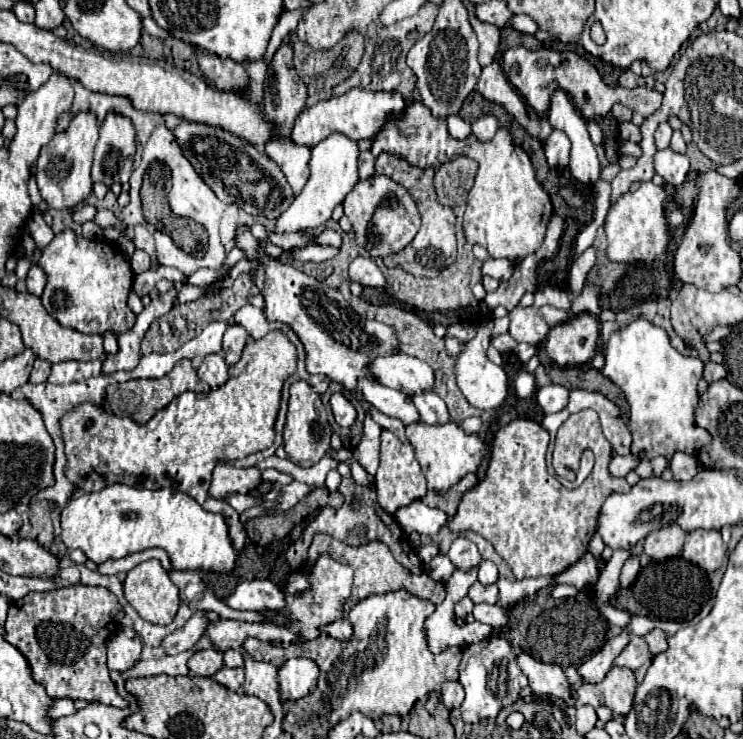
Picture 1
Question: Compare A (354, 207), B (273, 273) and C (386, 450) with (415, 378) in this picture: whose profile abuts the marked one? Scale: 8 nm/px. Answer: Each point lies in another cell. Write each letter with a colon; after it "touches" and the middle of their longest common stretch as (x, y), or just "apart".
A: apart
B: touches (376, 356)
C: apart

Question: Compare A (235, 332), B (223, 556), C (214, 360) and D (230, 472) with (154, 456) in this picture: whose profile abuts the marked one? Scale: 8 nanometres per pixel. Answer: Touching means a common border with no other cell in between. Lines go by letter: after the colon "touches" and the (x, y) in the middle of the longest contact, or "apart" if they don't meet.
A: touches (239, 357)
B: touches (142, 488)
C: touches (225, 381)
D: touches (211, 475)

